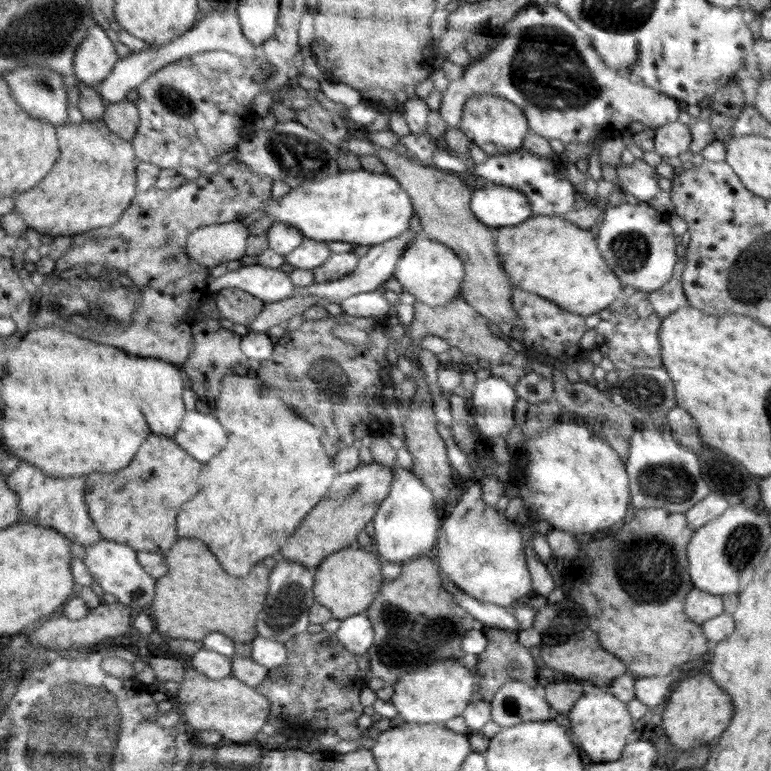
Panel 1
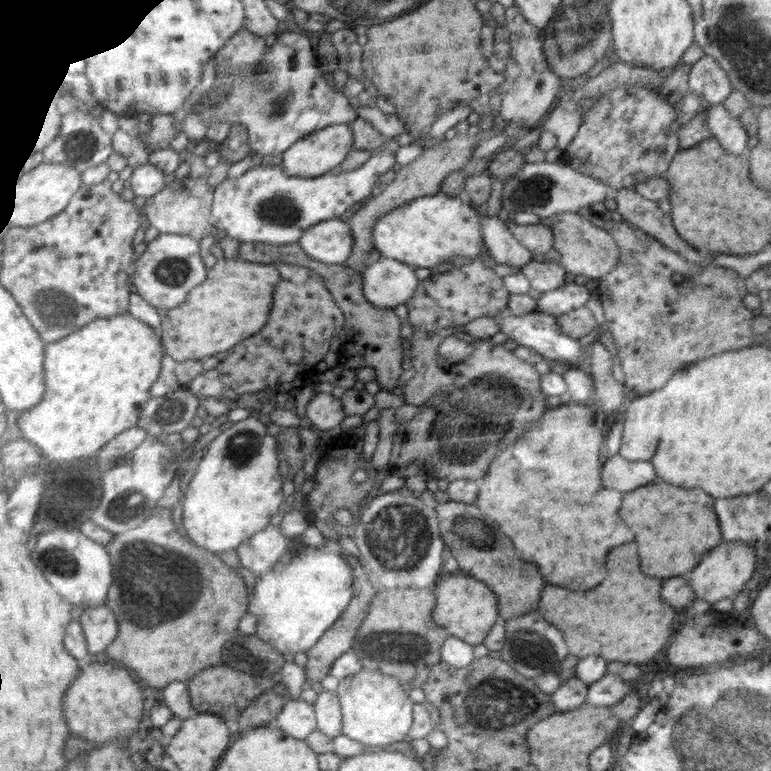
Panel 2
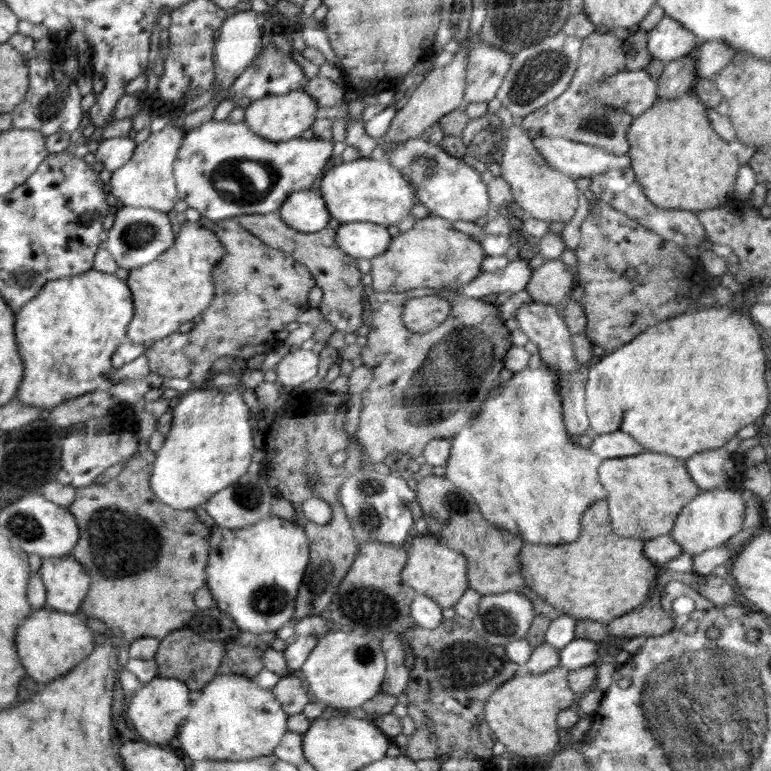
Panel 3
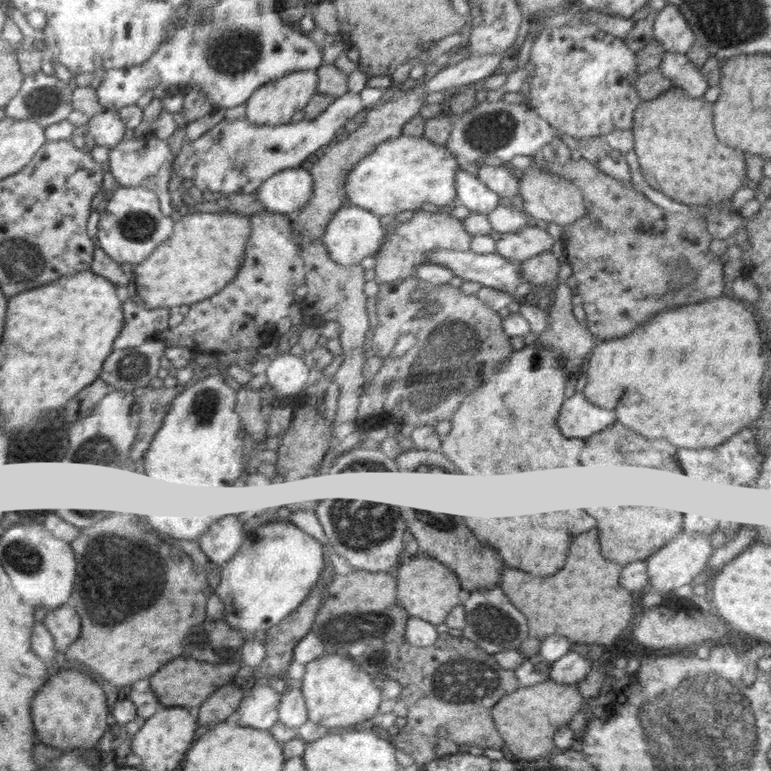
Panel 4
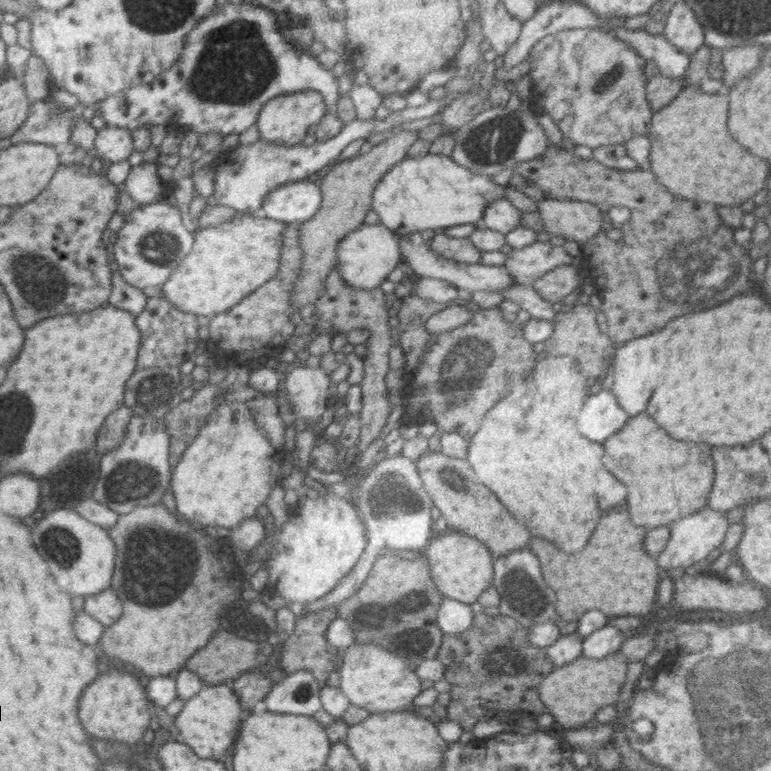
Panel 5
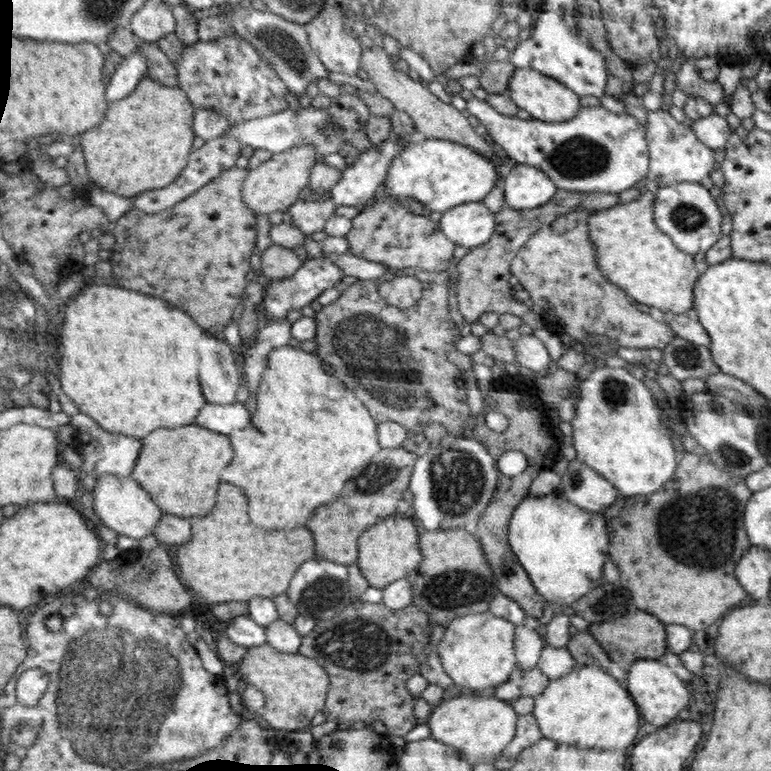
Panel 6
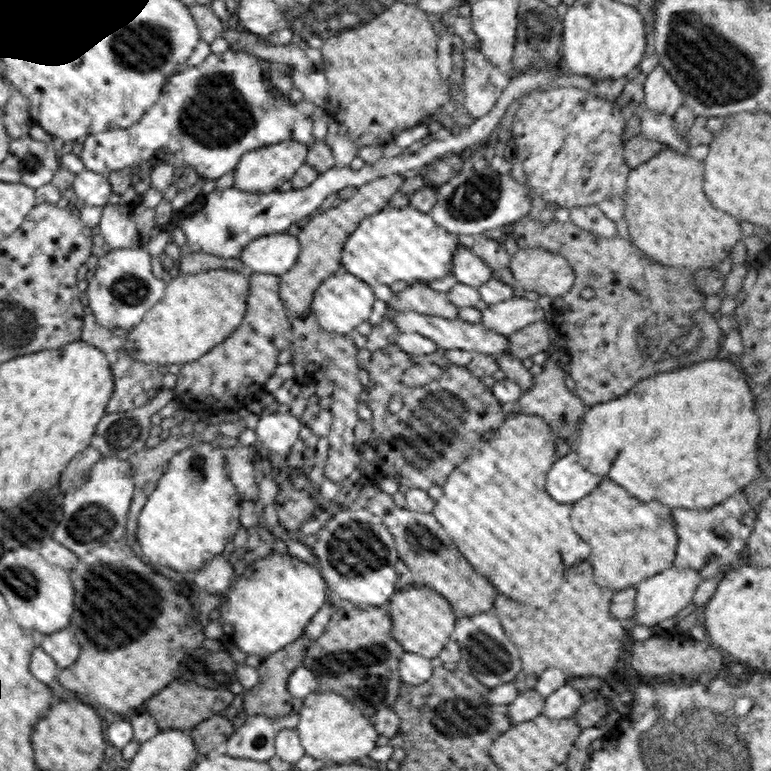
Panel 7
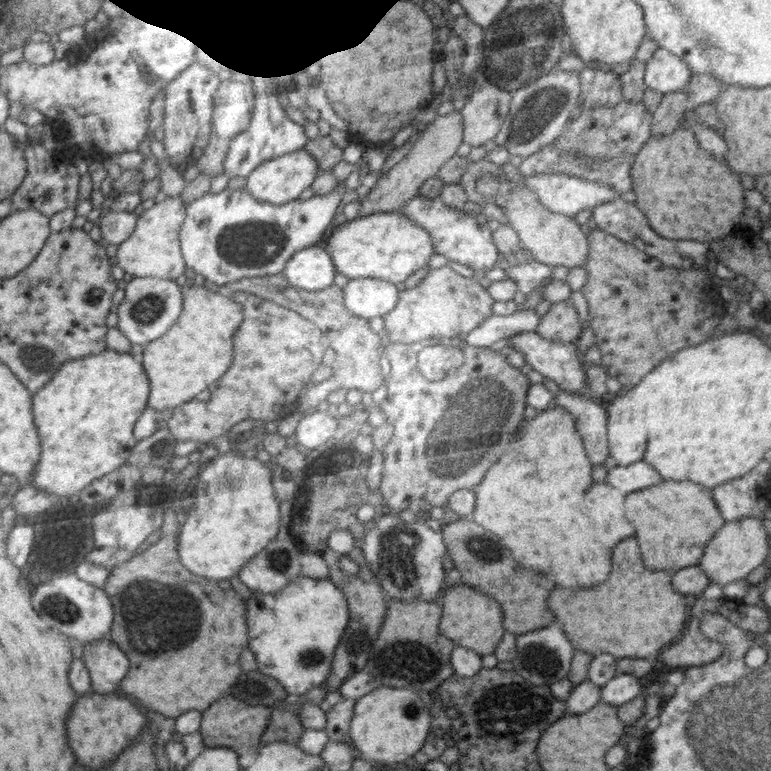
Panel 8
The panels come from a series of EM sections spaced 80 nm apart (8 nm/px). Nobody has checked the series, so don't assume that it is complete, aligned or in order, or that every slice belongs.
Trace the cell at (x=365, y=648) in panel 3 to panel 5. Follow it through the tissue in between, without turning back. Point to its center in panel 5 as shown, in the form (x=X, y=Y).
(x=380, y=682)

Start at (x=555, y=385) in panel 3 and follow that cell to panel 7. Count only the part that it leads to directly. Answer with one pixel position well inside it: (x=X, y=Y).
(x=495, y=508)

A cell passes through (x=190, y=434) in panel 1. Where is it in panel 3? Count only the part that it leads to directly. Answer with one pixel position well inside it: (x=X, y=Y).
(x=618, y=444)

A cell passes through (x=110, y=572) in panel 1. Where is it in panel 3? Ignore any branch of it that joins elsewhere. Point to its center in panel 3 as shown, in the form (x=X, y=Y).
(x=715, y=516)

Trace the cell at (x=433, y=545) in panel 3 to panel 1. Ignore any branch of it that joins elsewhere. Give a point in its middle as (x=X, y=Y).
(x=346, y=583)

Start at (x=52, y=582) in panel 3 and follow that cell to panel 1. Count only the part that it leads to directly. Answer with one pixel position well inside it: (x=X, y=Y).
(x=699, y=606)

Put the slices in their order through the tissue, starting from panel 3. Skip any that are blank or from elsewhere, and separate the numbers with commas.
3, 8, 6, 2, 4, 7, 5, 1

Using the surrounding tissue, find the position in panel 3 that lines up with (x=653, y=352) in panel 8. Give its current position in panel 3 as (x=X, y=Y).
(x=636, y=321)

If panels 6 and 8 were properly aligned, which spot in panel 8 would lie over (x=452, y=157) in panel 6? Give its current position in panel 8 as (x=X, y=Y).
(x=377, y=233)

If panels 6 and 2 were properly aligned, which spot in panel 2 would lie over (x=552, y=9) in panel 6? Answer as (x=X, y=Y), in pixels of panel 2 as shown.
(x=310, y=63)

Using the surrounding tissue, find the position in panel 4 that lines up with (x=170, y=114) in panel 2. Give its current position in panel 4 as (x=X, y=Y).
(x=134, y=66)

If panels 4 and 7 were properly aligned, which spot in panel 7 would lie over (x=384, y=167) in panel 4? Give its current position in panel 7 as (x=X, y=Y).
(x=374, y=235)

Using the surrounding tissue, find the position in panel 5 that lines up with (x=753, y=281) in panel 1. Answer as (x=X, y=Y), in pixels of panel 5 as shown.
(x=38, y=288)

